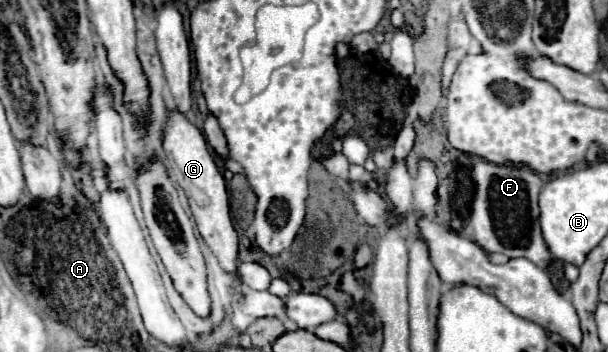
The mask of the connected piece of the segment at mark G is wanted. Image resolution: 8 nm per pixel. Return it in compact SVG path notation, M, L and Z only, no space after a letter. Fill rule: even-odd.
M168 110L166 122L164 122L162 150L166 156L166 164L170 166L172 180L186 192L198 232L202 234L202 238L210 246L210 250L216 254L220 266L226 272L236 274L238 262L234 262L234 260L238 254L238 236L236 236L236 230L234 230L232 218L230 218L226 182L224 182L222 174L218 172L212 154L208 152L208 144L206 144L202 132L188 120L186 114L182 114L178 110Z

